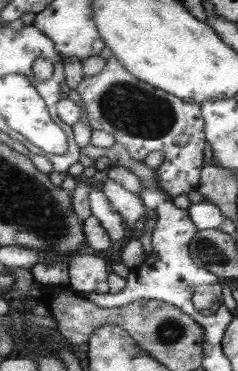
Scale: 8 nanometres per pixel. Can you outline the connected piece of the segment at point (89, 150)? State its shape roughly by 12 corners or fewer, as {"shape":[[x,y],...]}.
{"shape":[[120,142],[110,148],[86,146],[82,156],[110,160],[112,166],[128,168],[146,188],[152,188],[154,170],[136,162]]}

